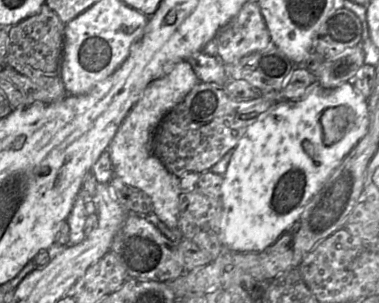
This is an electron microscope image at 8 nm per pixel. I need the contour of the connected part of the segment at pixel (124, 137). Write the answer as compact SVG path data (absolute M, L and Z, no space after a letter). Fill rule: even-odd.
M188 61L174 64L171 71L150 82L119 126L107 150L114 175L144 192L152 201L152 214L171 230L178 228L179 178L171 174L152 152L152 138L164 116L200 82Z

